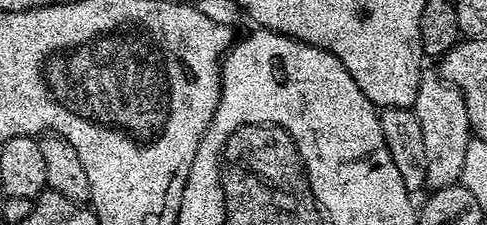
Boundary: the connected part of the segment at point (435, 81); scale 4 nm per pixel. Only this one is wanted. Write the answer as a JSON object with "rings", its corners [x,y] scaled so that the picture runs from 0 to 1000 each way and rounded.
{"rings":[[[867,338],[846,489],[869,564],[869,689],[873,693],[873,813],[883,844],[918,836],[945,809],[951,707],[967,604],[959,458],[951,422],[903,338]]]}

